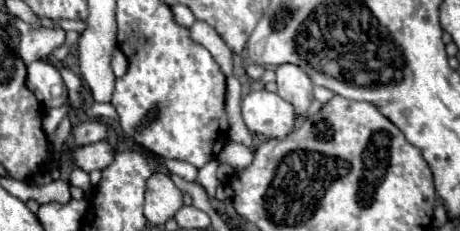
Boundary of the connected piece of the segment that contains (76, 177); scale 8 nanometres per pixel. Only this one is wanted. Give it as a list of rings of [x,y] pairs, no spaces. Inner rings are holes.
[[[75,167],[75,169],[71,171],[69,183],[71,183],[73,187],[79,187],[79,189],[83,189],[85,193],[87,193],[87,191],[89,191],[89,187],[91,187],[91,183],[89,183],[89,173],[87,173],[87,171],[81,171],[79,167]]]

